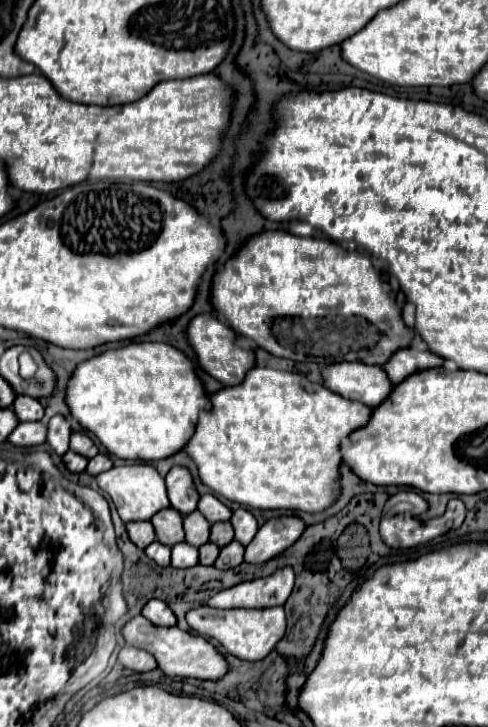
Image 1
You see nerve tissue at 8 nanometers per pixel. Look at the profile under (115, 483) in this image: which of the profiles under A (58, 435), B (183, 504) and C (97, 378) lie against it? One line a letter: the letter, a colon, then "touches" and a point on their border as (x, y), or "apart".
A: apart
B: touches (166, 492)
C: touches (143, 461)

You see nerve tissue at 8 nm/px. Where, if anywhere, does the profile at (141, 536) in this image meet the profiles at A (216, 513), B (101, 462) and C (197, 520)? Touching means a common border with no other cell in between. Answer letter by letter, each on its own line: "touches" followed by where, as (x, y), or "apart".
A: apart
B: apart
C: apart

